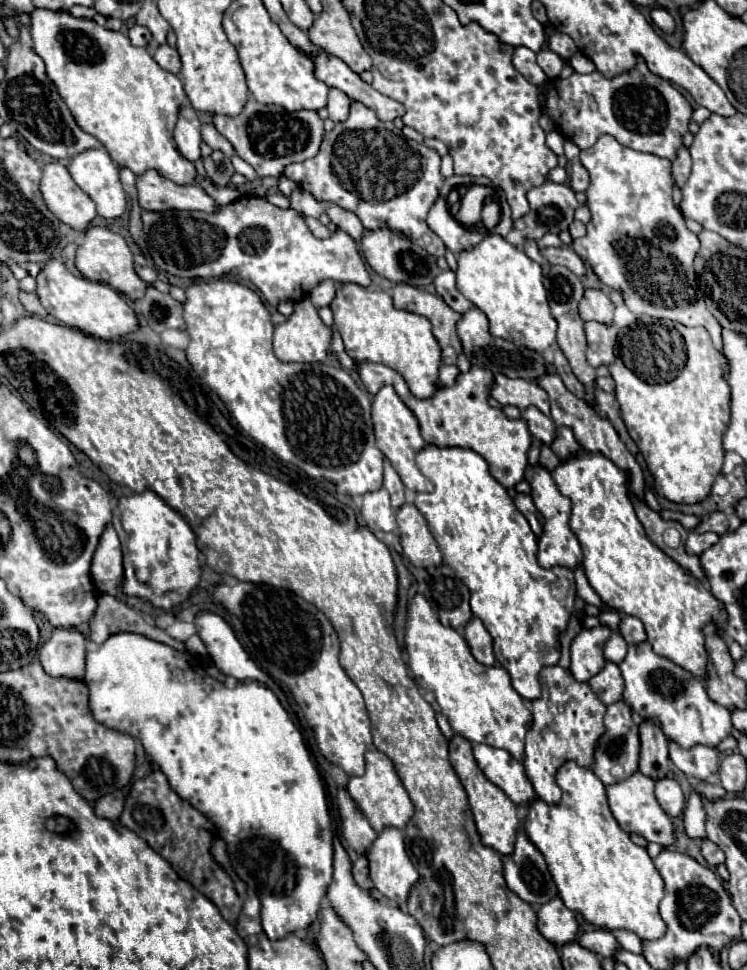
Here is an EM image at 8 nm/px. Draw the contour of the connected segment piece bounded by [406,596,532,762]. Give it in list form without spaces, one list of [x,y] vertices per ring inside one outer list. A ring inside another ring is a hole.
[[[414,596],[414,600],[408,606],[408,622],[406,622],[406,650],[410,654],[410,670],[414,680],[424,686],[434,690],[436,700],[442,708],[442,712],[448,716],[450,726],[456,734],[468,738],[470,742],[482,742],[494,748],[508,750],[518,762],[524,760],[524,736],[532,726],[532,712],[526,708],[524,698],[512,688],[510,684],[510,674],[502,666],[484,666],[480,664],[466,640],[458,630],[452,626],[442,626],[438,620],[434,606],[424,598],[424,596]]]

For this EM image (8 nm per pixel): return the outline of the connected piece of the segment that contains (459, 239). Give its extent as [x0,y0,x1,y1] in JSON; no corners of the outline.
[428,194,484,252]

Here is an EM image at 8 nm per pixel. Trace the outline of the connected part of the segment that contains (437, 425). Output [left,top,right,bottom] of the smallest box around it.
[358,362,532,488]

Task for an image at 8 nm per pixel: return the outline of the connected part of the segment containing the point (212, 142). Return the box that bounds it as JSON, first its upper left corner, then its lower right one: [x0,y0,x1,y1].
[202,124,236,158]

